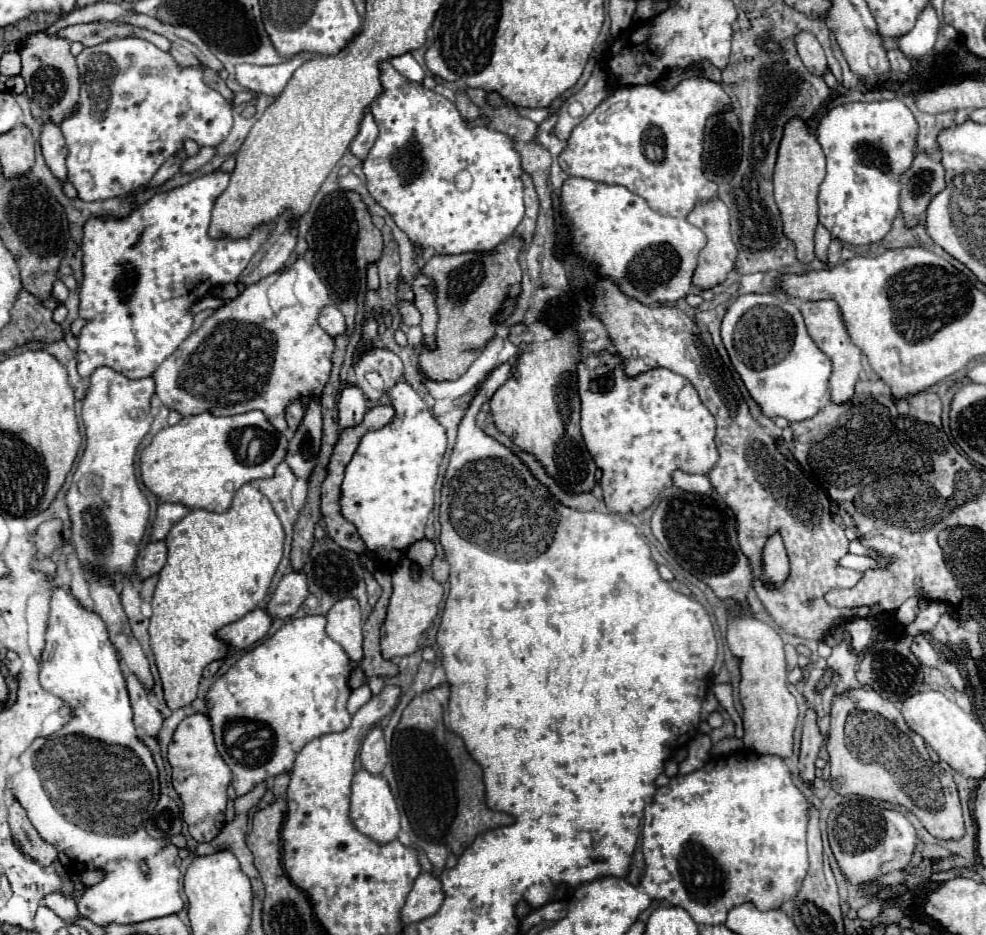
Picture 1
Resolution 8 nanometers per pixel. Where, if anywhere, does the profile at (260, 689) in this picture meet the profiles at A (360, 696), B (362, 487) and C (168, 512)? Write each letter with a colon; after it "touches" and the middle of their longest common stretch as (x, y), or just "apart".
A: touches (346, 704)
B: apart
C: apart

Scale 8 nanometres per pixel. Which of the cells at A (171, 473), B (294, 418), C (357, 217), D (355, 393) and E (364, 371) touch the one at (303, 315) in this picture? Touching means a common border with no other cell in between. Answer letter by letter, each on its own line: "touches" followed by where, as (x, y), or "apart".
A: touches (240, 413)
B: touches (285, 416)
C: touches (320, 278)
D: apart
E: apart

